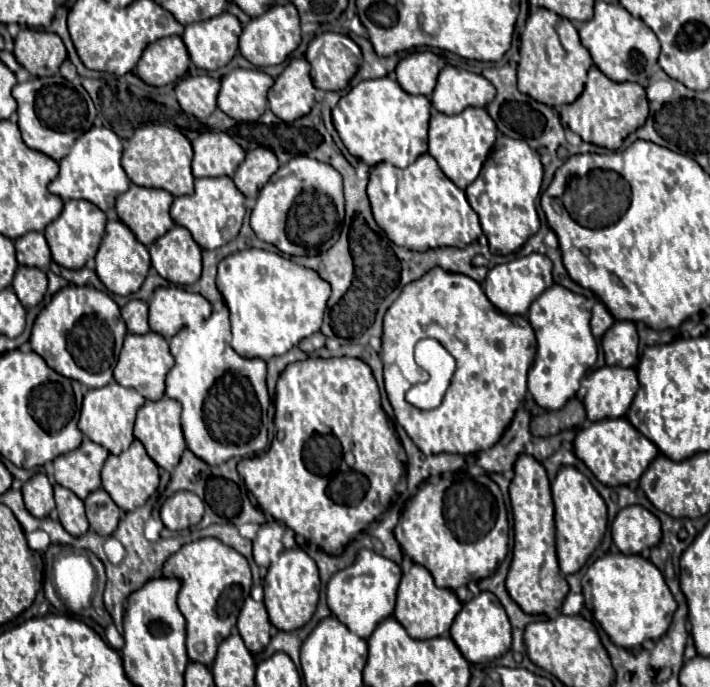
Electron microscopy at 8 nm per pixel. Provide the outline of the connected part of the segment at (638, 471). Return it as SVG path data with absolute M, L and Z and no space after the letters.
M614 418L592 422L588 428L582 428L574 440L574 454L604 486L622 486L640 480L652 458L658 456L658 448L626 418Z

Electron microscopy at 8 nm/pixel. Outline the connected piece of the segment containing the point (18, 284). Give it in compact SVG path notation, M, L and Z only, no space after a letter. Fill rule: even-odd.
M20 266L12 282L12 288L24 308L32 308L40 304L46 294L46 286L48 286L46 274L38 268L28 268L28 266Z

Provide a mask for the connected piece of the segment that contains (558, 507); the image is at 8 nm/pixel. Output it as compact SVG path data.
M562 468L552 484L554 524L556 524L556 554L562 574L576 574L600 546L608 526L606 504L594 490L590 480L576 468Z

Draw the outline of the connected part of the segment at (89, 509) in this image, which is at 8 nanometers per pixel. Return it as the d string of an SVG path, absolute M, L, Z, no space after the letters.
M96 490L92 492L86 500L86 518L90 522L90 528L100 534L100 536L110 536L116 526L118 526L118 518L120 518L120 508L112 502L112 498L108 496L106 490Z

